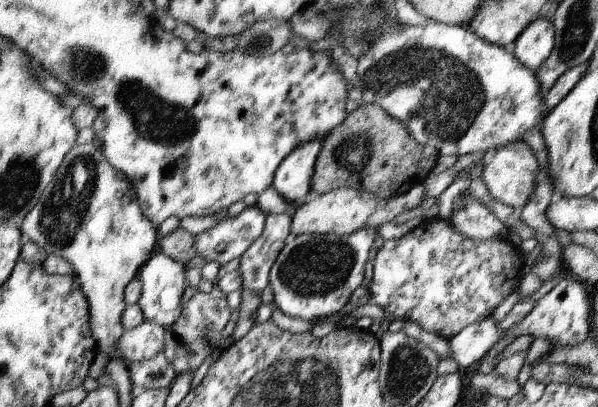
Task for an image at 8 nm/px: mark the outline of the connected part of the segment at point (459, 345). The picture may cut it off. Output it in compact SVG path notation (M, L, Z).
M485 318L481 322L471 324L449 340L451 358L455 360L457 365L469 368L481 360L485 354L489 354L489 350L495 344L499 344L499 340L505 332L507 329L499 330L491 318Z

